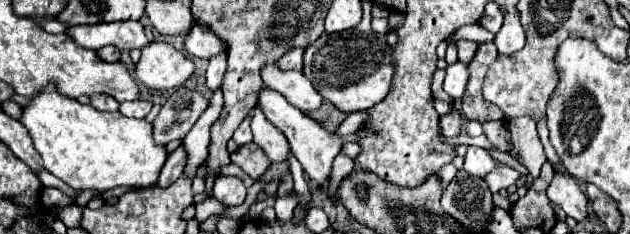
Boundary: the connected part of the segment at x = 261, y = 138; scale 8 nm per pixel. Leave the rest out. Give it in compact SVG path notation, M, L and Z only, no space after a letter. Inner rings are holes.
M255 109L253 119L251 119L251 129L253 129L253 141L265 151L265 155L273 161L273 163L287 163L289 161L289 143L285 141L285 135L269 125L269 121L265 121L265 115L261 115L261 109Z

